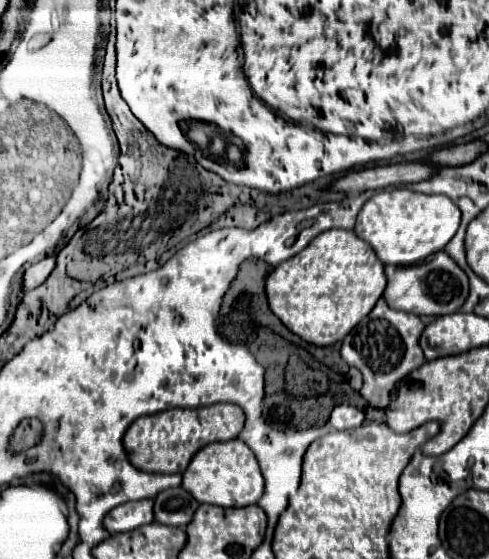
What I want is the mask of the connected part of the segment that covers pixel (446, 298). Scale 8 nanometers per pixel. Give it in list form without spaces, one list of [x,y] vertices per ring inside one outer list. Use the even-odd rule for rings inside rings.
[[[432,254],[426,264],[418,266],[386,266],[388,286],[384,290],[384,300],[390,308],[410,312],[416,316],[446,316],[462,308],[470,294],[470,282],[466,272],[446,254]]]

